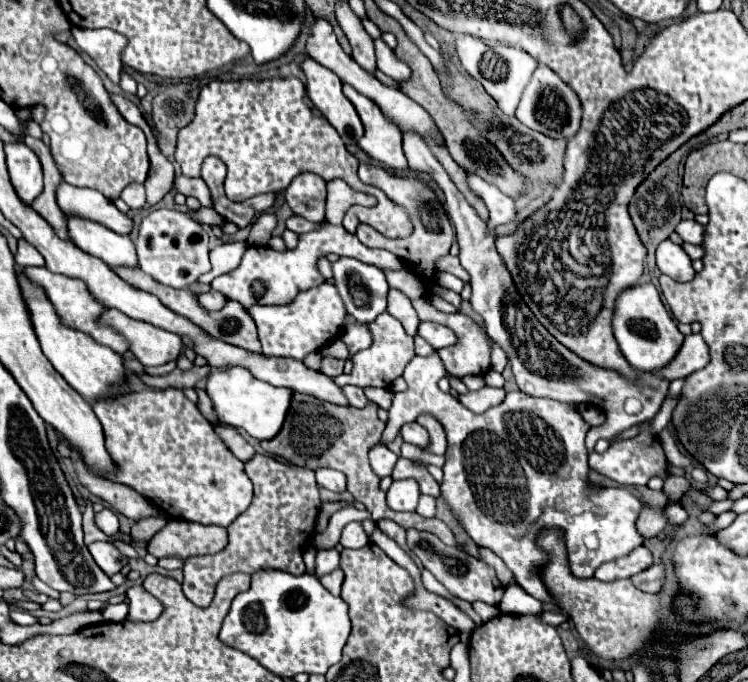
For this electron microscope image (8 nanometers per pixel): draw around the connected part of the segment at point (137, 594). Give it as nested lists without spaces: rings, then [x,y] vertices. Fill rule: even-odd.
[[[135,584],[131,590],[127,590],[127,598],[131,608],[131,622],[151,622],[163,612],[163,604],[141,584]]]

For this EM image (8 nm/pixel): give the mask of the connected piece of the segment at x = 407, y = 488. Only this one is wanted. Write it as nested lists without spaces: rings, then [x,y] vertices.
[[[395,480],[391,484],[391,488],[387,490],[387,504],[393,510],[401,510],[401,512],[413,512],[417,508],[417,500],[419,500],[421,492],[419,492],[419,484],[415,480]]]

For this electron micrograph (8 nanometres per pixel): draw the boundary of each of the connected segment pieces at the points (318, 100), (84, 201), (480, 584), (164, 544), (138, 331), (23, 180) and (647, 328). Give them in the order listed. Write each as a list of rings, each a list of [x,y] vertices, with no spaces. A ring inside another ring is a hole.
[[[311,58],[301,62],[301,70],[307,78],[307,96],[313,106],[327,118],[327,122],[339,132],[347,146],[353,146],[363,136],[363,124],[353,104],[341,92],[341,80],[331,70],[323,68]]]
[[[67,182],[57,184],[57,204],[65,214],[81,216],[93,222],[99,222],[107,228],[111,228],[117,234],[131,234],[133,220],[119,212],[111,200],[107,200],[97,190],[89,188],[77,188]]]
[[[407,530],[407,546],[409,550],[421,560],[421,564],[457,598],[467,600],[467,602],[485,602],[485,604],[493,604],[497,606],[503,598],[503,584],[497,580],[495,570],[491,566],[487,566],[481,560],[475,560],[473,556],[461,552],[455,546],[447,546],[443,544],[435,534],[429,532],[419,532],[419,530]],[[499,582],[499,584],[497,584]]]
[[[167,520],[167,524],[151,538],[147,552],[163,556],[189,558],[197,554],[215,554],[227,544],[227,530],[219,526],[203,526],[185,520]]]
[[[109,308],[101,316],[101,322],[117,328],[129,340],[131,352],[143,366],[163,366],[167,362],[175,362],[185,350],[177,334],[157,328],[149,322],[133,320],[115,308]]]
[[[7,142],[5,156],[9,178],[19,200],[31,206],[43,190],[43,172],[39,158],[23,142]]]
[[[639,282],[619,294],[613,314],[613,334],[627,362],[643,372],[669,364],[683,344],[683,334],[677,330],[677,322],[665,310],[661,296],[651,282]]]

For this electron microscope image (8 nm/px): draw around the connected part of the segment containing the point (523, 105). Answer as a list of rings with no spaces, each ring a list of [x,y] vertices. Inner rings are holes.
[[[539,64],[537,70],[531,76],[531,82],[527,84],[521,102],[515,112],[517,120],[521,120],[527,128],[537,130],[549,138],[565,138],[569,140],[571,136],[577,134],[579,122],[581,122],[581,104],[575,96],[575,92],[547,66]]]

